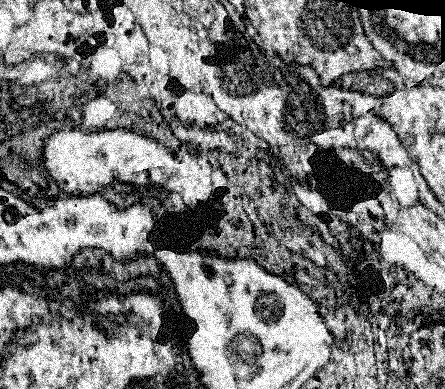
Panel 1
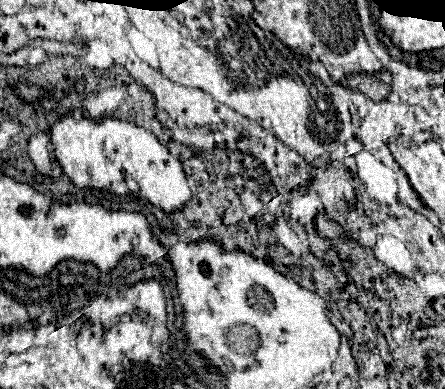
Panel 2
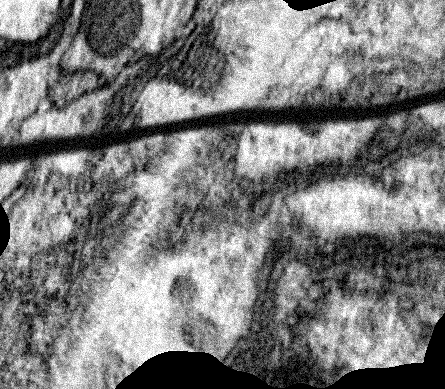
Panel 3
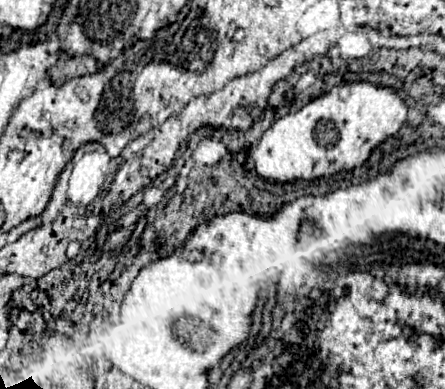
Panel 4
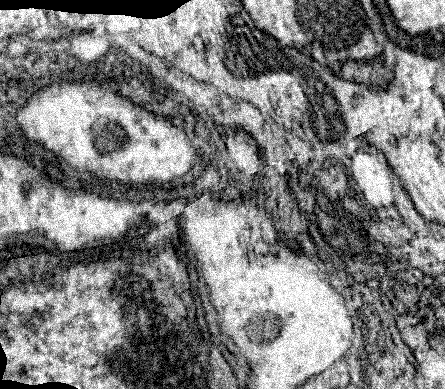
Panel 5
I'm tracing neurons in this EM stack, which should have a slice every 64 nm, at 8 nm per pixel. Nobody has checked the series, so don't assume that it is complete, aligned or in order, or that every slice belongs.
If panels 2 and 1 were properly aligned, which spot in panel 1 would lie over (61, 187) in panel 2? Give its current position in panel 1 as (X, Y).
(45, 189)

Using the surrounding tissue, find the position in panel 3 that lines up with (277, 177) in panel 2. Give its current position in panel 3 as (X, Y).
(163, 143)

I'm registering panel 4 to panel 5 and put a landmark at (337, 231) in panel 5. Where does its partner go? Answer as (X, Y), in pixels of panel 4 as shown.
(120, 226)

